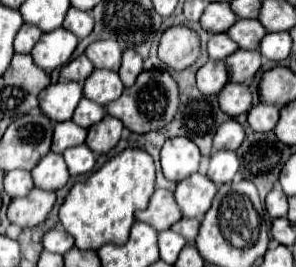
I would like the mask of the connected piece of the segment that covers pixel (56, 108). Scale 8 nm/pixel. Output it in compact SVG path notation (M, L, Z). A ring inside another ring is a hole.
M57 81L39 93L39 107L51 121L69 121L81 97L83 91L77 83Z

